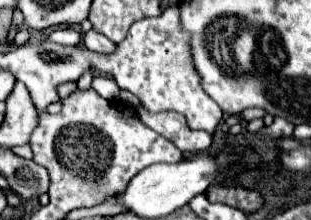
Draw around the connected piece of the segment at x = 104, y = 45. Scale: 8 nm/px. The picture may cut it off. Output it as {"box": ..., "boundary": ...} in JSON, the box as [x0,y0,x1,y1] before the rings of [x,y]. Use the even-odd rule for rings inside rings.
{"box":[83,29,117,54],"boundary":[[[93,29],[89,30],[89,32],[83,36],[83,44],[85,44],[89,50],[101,52],[101,54],[111,54],[111,52],[115,52],[115,48],[117,48],[115,42],[111,42],[107,36],[103,36],[103,34],[99,34],[99,32],[95,32]]]}

